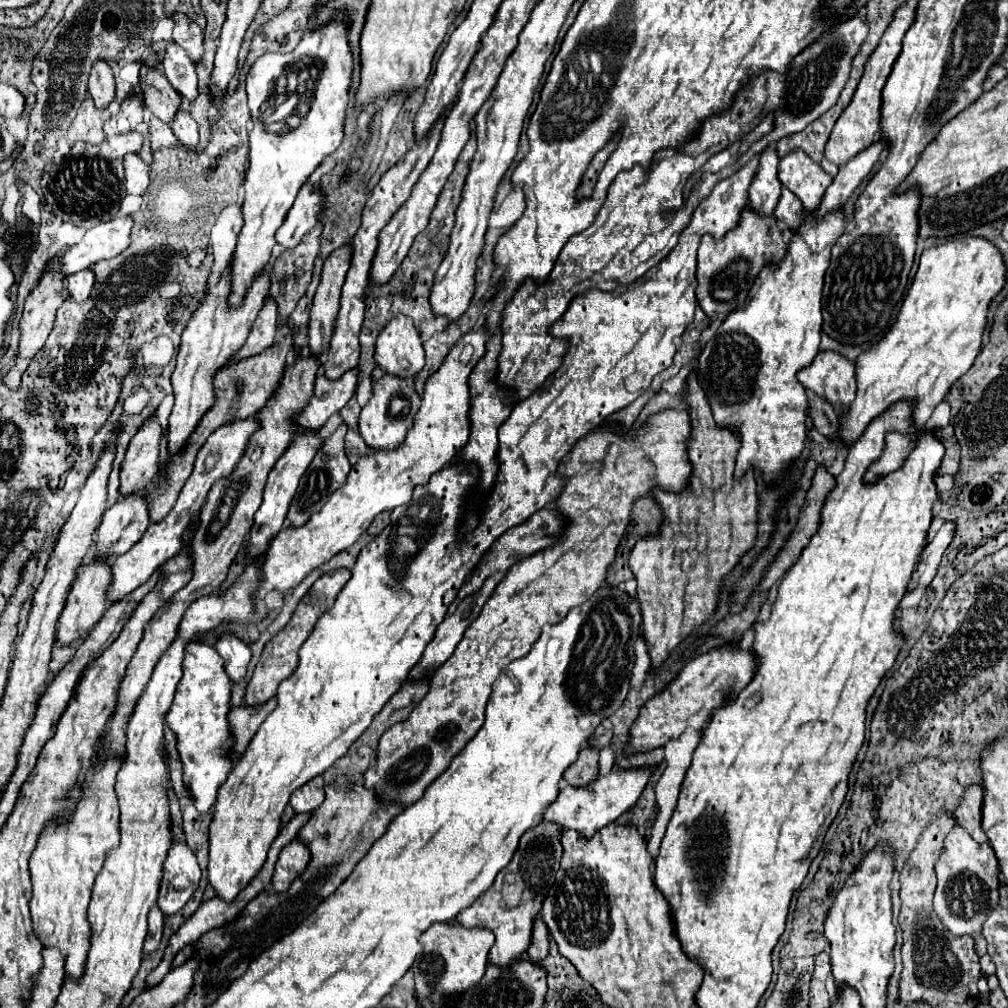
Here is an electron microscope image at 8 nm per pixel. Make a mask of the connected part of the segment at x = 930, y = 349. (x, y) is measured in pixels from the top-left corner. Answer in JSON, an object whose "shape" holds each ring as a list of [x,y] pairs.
{"shape":[[[965,236],[961,240],[951,240],[933,248],[923,250],[919,270],[913,278],[913,284],[903,300],[899,316],[887,336],[877,342],[871,350],[863,352],[857,358],[857,398],[851,402],[847,414],[841,414],[841,436],[843,442],[855,442],[867,428],[867,424],[885,412],[897,400],[915,400],[913,420],[919,428],[925,426],[935,406],[947,396],[951,384],[963,376],[981,350],[983,332],[987,326],[987,312],[991,300],[1005,286],[1005,260],[1001,250],[981,236]]]}

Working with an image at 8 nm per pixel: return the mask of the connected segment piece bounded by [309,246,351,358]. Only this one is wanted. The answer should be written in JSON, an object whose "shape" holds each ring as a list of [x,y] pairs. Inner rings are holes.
{"shape":[[[341,246],[327,258],[323,266],[321,284],[315,292],[309,318],[309,348],[315,358],[321,358],[323,352],[329,352],[329,342],[339,312],[341,286],[349,270],[349,260],[351,260],[351,246]]]}

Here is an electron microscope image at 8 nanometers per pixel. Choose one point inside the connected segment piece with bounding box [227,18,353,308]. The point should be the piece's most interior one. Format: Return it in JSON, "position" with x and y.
{"position":[297,100]}

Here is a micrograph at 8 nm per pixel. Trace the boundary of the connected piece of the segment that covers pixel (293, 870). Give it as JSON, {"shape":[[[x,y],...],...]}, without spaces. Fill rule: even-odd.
{"shape":[[[293,840],[291,844],[287,844],[281,850],[279,860],[275,864],[275,874],[273,874],[275,892],[287,892],[293,880],[305,872],[309,860],[311,860],[311,852],[303,842]]]}

